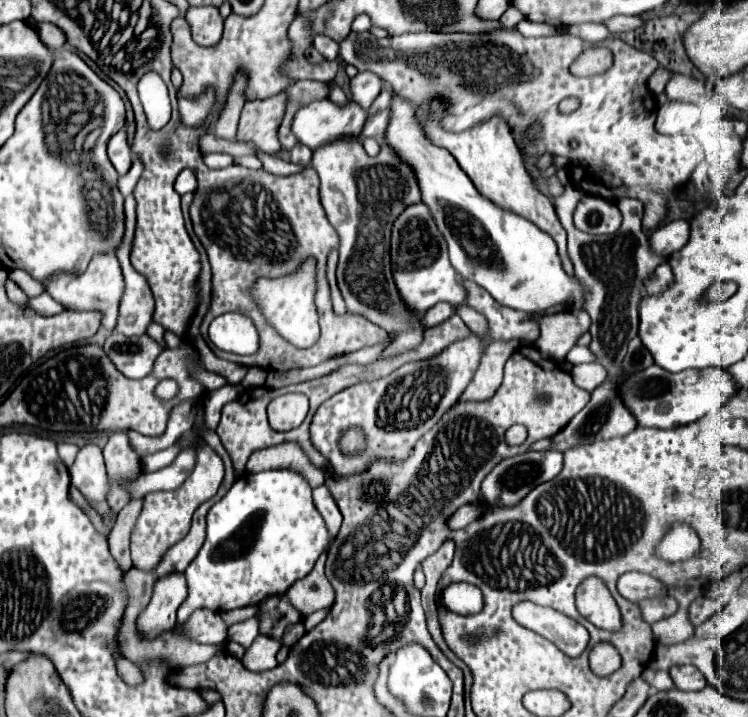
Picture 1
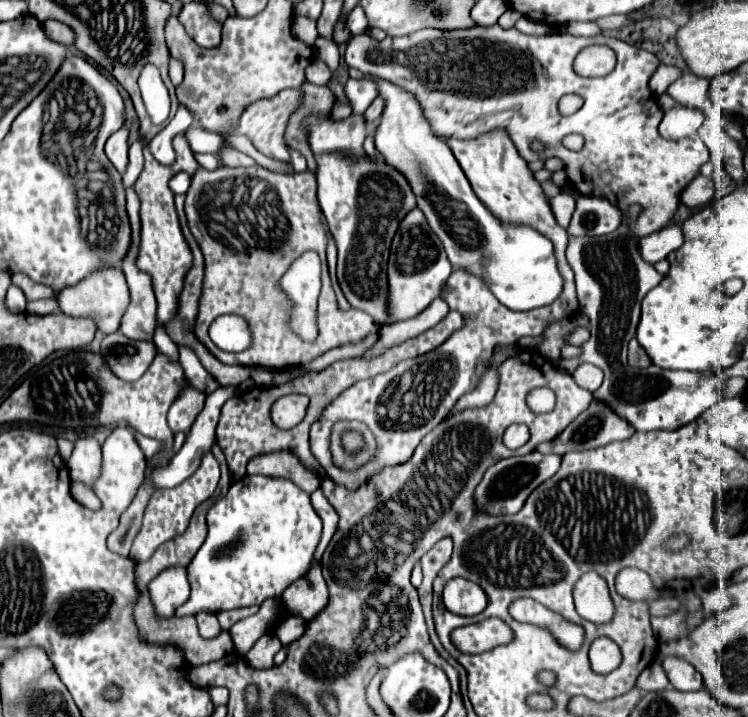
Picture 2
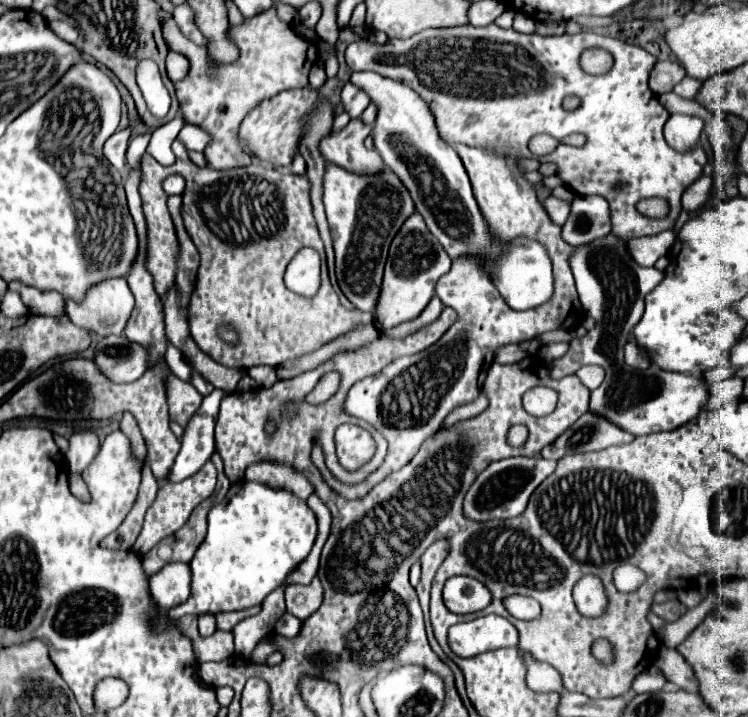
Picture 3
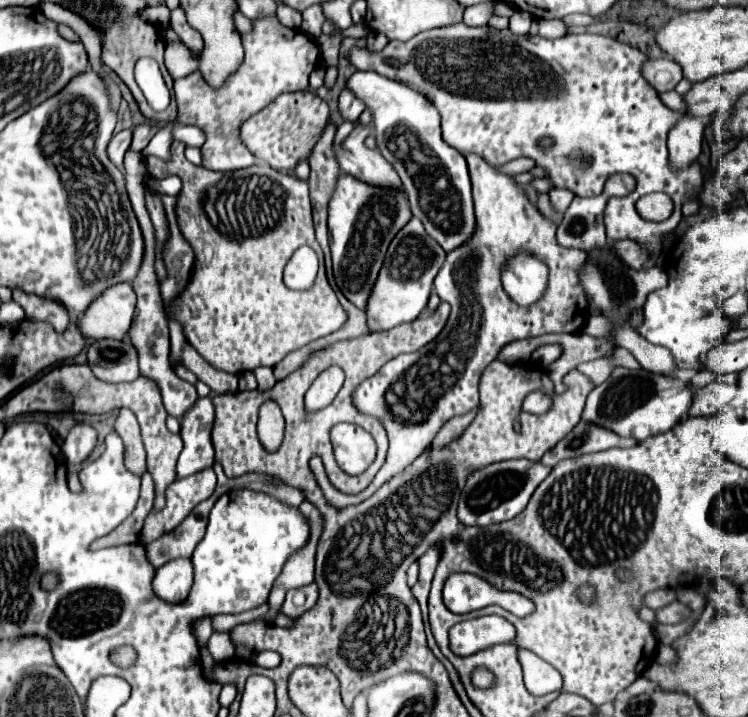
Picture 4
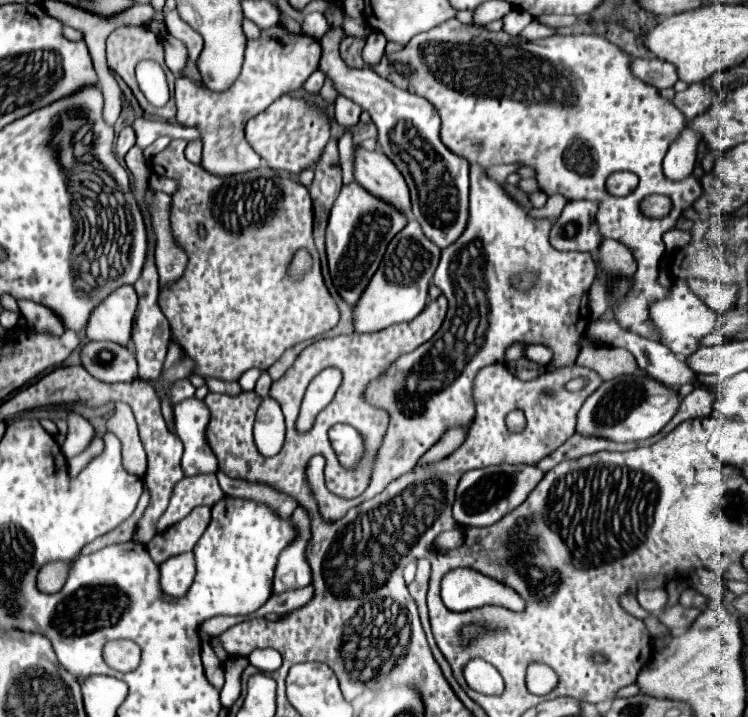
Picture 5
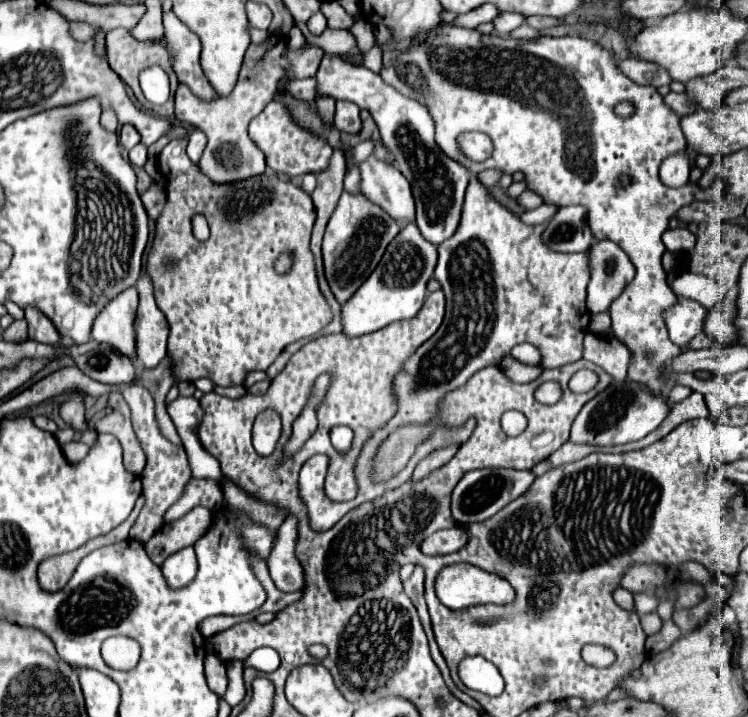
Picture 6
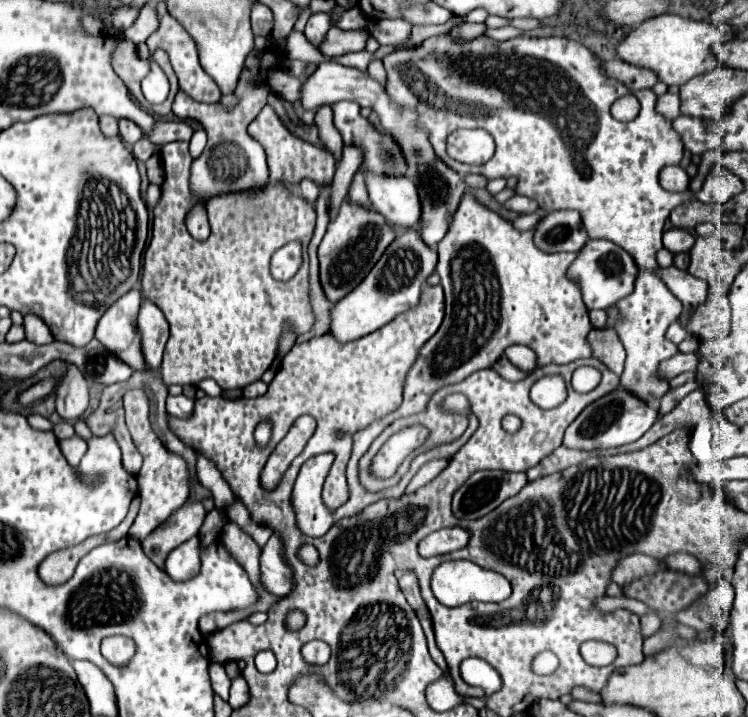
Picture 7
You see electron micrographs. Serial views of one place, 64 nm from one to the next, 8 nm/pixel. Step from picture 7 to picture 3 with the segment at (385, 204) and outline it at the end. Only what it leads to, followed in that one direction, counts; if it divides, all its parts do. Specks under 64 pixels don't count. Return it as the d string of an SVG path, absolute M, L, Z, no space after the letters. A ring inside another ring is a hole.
M360 118L350 120L350 124L340 132L332 132L320 144L322 154L340 168L354 174L380 174L386 170L378 152L370 152L364 146L370 126L364 126Z

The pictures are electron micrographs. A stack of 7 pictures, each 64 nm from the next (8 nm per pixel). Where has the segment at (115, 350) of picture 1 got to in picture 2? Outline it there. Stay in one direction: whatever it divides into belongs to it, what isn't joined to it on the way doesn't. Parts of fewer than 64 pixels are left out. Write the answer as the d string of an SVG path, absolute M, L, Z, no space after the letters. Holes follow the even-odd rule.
M114 332L102 340L100 354L120 380L134 382L146 372L148 364L152 364L156 348L152 342L128 340L124 334Z

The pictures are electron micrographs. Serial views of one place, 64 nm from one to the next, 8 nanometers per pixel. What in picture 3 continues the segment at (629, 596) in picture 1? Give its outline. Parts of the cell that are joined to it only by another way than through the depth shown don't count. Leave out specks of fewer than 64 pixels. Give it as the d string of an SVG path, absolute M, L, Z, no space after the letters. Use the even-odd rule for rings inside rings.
M622 564L620 568L614 570L614 584L620 592L632 592L644 584L644 572L638 570L636 566Z

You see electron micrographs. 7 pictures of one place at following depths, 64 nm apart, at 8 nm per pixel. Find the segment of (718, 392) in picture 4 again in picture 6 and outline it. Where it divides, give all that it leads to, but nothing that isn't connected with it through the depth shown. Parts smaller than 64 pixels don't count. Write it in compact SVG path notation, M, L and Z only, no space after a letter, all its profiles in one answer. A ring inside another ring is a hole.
M692 392L686 400L678 402L672 406L672 410L668 412L666 420L654 430L650 432L646 438L638 440L638 442L632 442L632 444L626 444L626 446L618 446L618 452L628 452L628 450L640 450L644 446L650 446L654 442L658 442L660 438L664 438L668 432L672 432L676 426L680 426L682 422L688 422L688 420L696 420L696 418L706 418L708 416L708 406L706 406L706 400L702 398L700 392Z

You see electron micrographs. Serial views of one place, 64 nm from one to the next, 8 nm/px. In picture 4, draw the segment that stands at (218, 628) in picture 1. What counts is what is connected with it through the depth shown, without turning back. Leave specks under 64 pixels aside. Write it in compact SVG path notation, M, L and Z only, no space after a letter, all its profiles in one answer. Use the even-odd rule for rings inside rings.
M210 617L201 618L194 625L194 634L199 645L204 645L208 641L213 632L214 630L212 628Z

